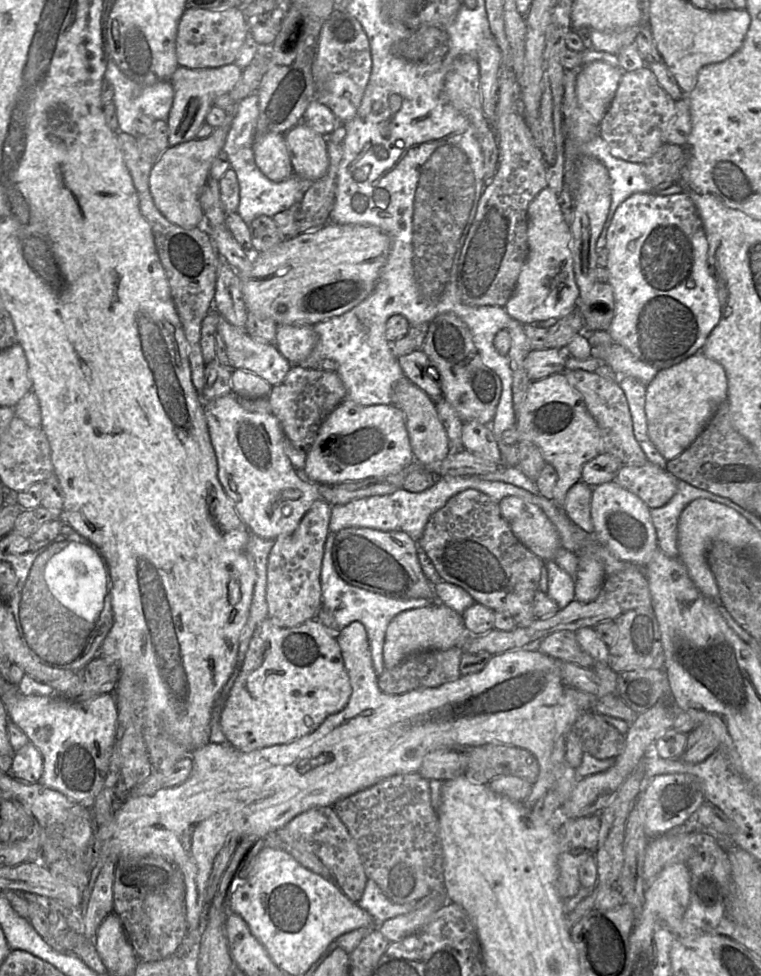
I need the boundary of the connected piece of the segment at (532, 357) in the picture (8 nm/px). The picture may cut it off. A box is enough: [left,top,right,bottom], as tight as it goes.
[524,349,567,381]

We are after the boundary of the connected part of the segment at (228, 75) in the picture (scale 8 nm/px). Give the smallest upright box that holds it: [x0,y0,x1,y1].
[167,63,243,146]

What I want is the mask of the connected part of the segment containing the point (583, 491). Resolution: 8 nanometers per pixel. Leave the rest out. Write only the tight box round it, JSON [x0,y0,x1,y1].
[563,481,594,534]

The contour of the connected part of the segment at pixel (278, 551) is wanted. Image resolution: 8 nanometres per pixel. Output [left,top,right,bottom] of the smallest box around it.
[266,500,331,628]

